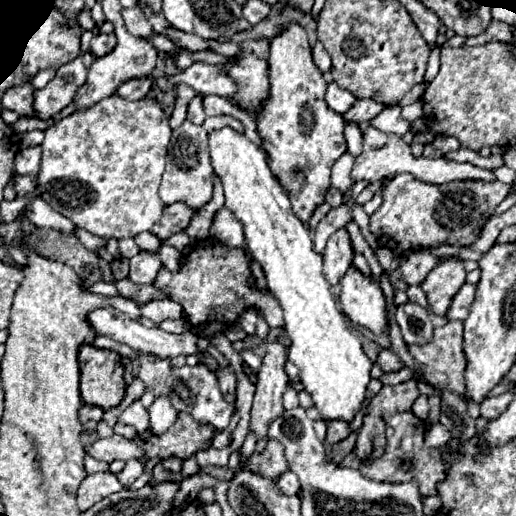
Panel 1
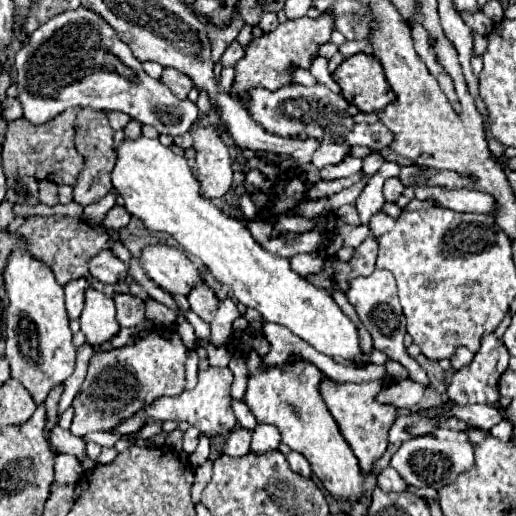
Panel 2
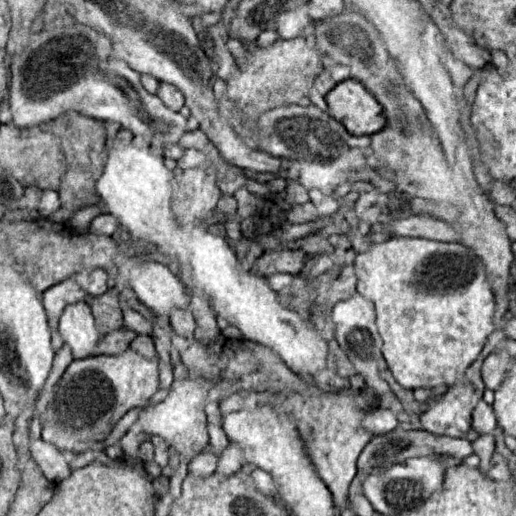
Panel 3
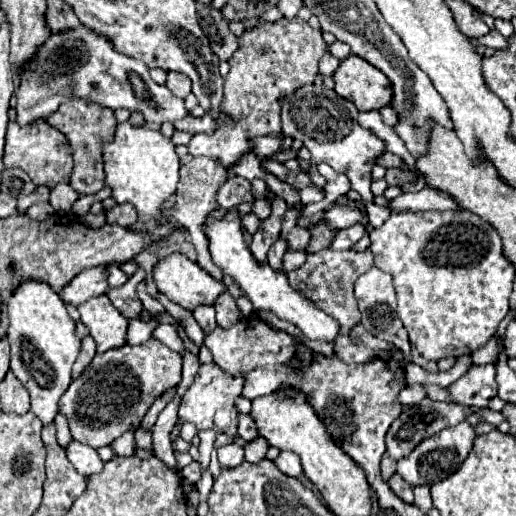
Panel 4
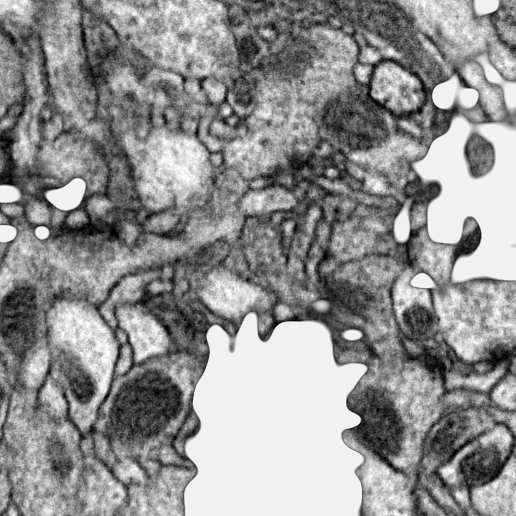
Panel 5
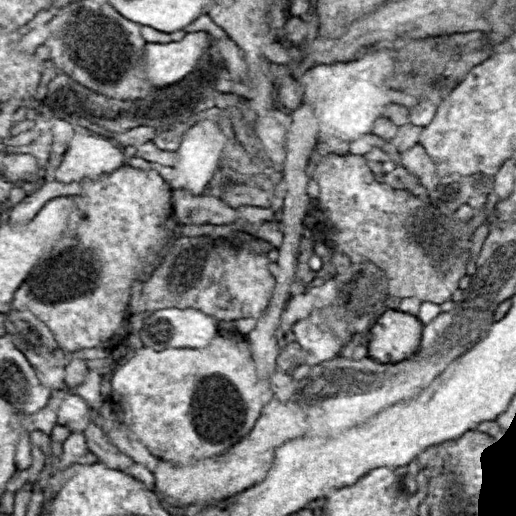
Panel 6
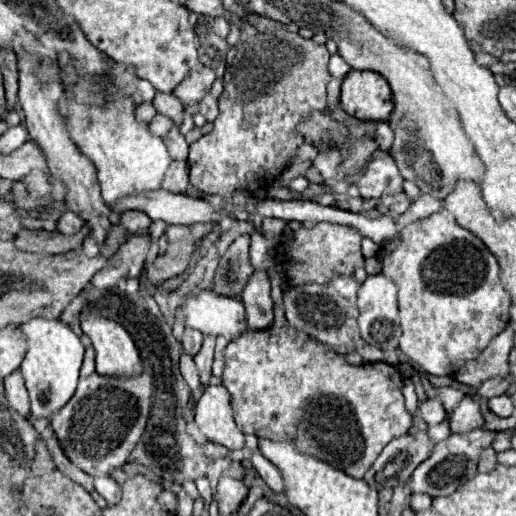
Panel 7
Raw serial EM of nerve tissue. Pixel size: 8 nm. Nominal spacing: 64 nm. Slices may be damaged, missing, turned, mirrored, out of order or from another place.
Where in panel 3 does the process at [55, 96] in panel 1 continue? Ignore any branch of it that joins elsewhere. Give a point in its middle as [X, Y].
[496, 367]

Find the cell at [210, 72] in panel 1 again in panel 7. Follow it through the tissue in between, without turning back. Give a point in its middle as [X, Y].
[434, 410]

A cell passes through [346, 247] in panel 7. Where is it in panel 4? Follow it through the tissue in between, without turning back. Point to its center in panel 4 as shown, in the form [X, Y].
[322, 234]

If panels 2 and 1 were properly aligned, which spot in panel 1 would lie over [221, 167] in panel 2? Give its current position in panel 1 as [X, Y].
[269, 362]

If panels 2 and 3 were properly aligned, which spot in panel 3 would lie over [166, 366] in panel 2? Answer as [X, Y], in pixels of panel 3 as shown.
[141, 378]

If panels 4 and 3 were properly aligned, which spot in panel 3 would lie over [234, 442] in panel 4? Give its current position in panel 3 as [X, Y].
[204, 458]

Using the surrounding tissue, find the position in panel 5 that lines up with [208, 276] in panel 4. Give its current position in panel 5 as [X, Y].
[245, 283]

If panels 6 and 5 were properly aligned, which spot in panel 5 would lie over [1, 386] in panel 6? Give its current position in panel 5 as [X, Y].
[490, 471]

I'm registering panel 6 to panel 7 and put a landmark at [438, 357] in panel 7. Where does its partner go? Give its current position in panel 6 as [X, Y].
[128, 385]

